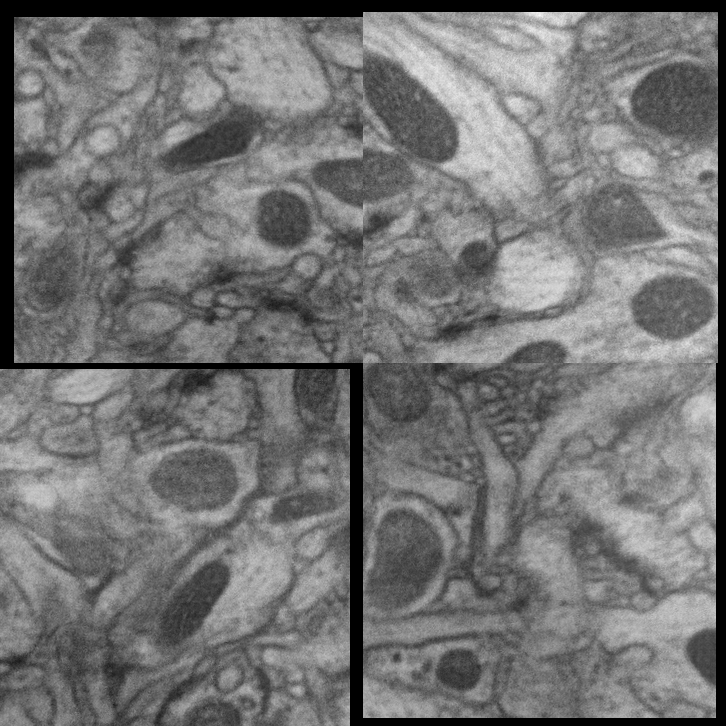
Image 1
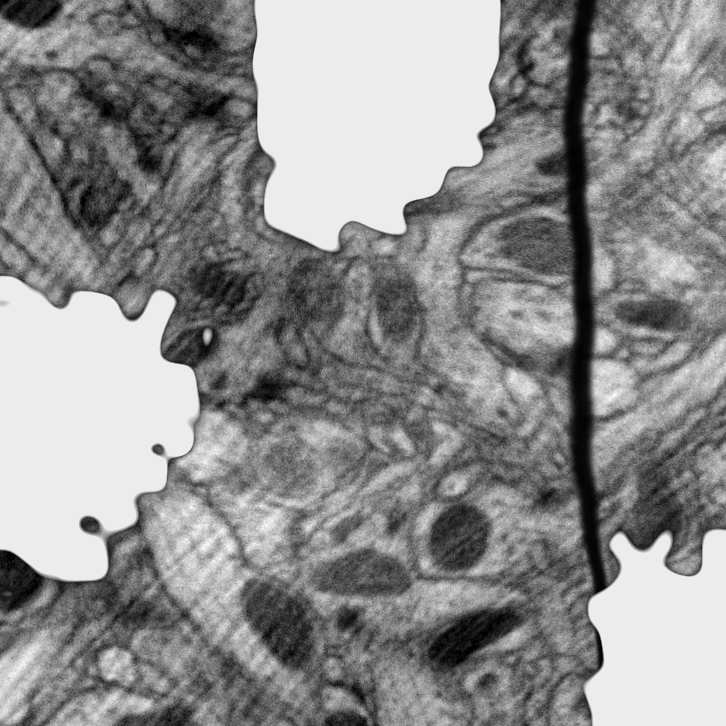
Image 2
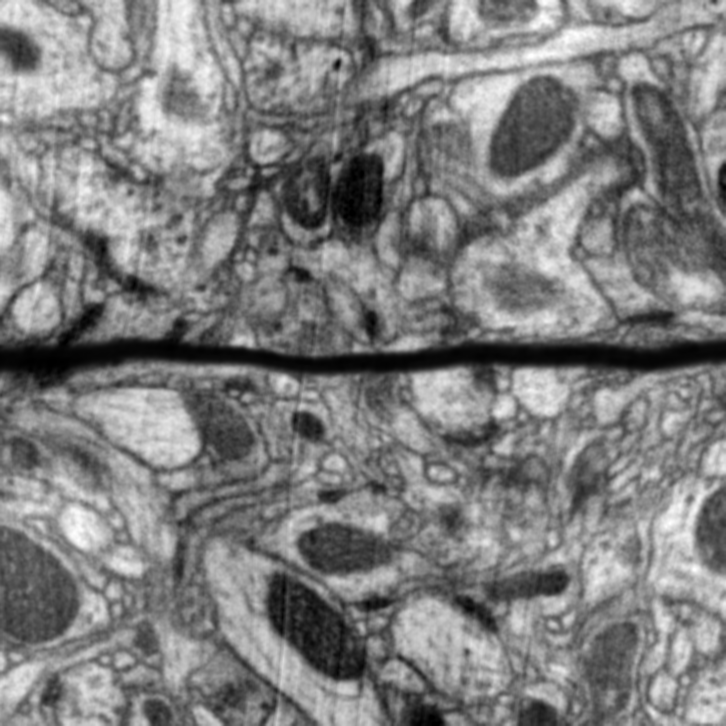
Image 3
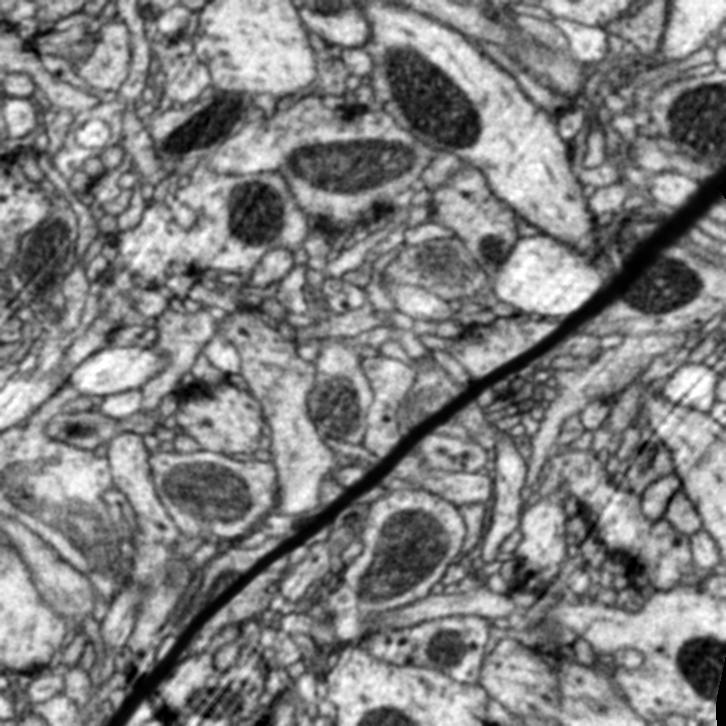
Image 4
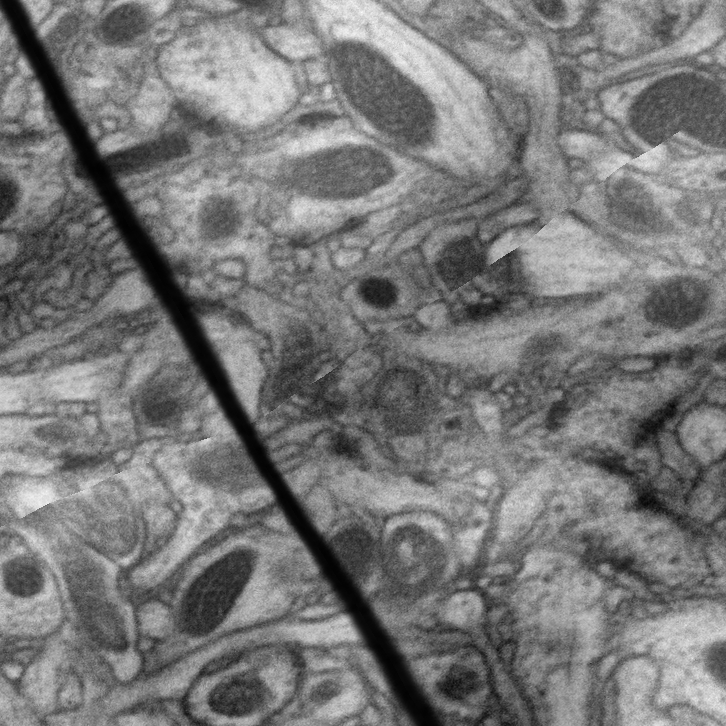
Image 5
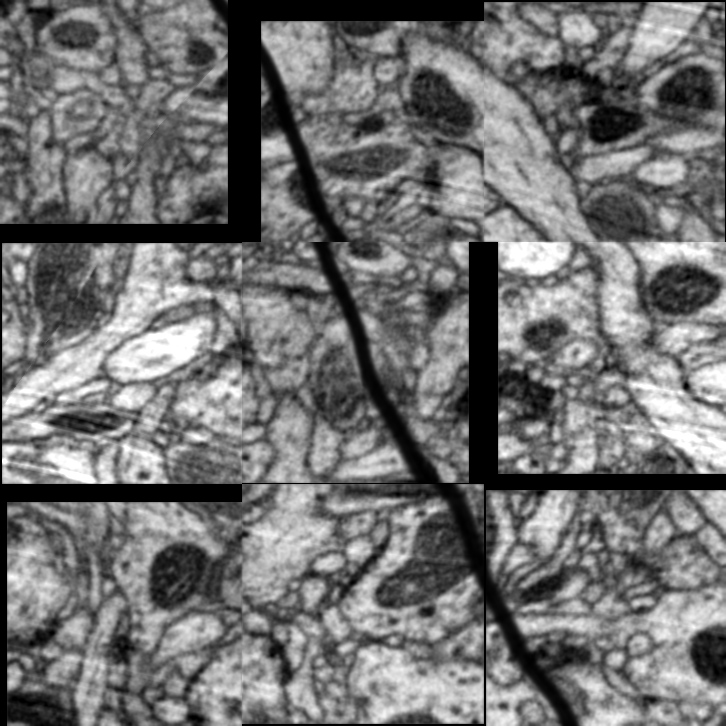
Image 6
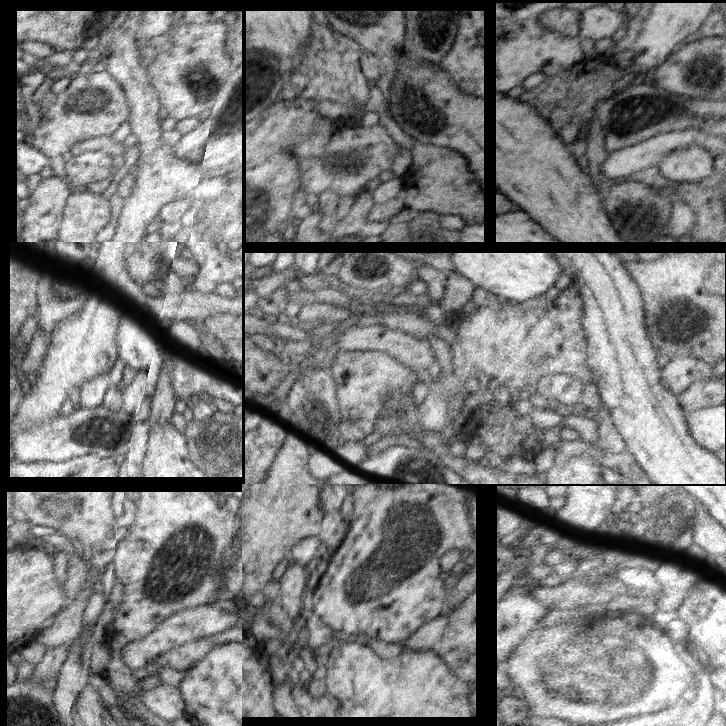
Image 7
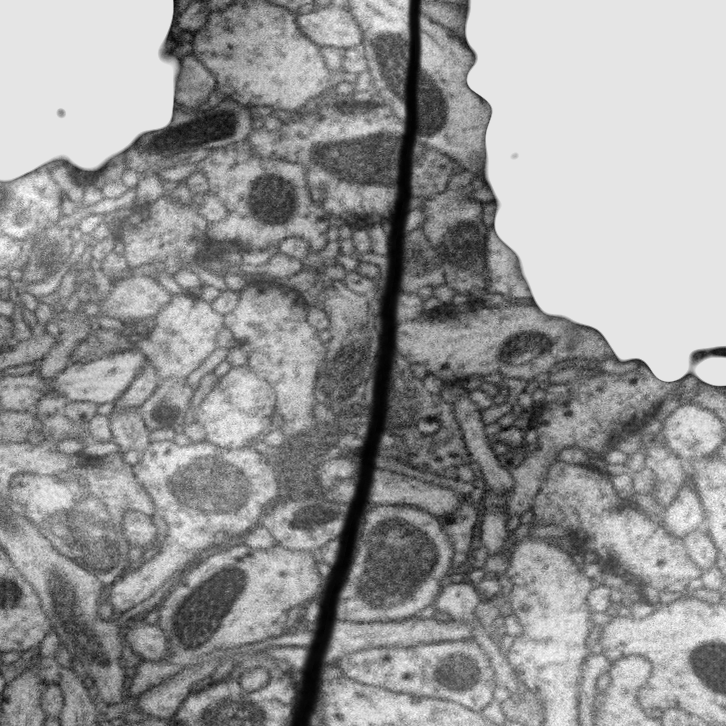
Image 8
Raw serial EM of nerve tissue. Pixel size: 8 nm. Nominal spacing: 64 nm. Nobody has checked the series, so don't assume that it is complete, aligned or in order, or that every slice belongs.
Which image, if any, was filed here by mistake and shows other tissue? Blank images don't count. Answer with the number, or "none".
none

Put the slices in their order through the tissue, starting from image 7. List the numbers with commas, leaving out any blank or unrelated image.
7, 6, 2, 4, 1, 8, 5, 3

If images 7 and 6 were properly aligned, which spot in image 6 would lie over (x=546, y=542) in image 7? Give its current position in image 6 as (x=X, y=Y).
(x=503, y=577)

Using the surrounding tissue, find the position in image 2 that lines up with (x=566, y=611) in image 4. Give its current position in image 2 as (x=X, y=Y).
(x=171, y=71)

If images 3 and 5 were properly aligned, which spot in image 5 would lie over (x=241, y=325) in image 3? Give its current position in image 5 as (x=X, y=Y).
(x=488, y=423)

